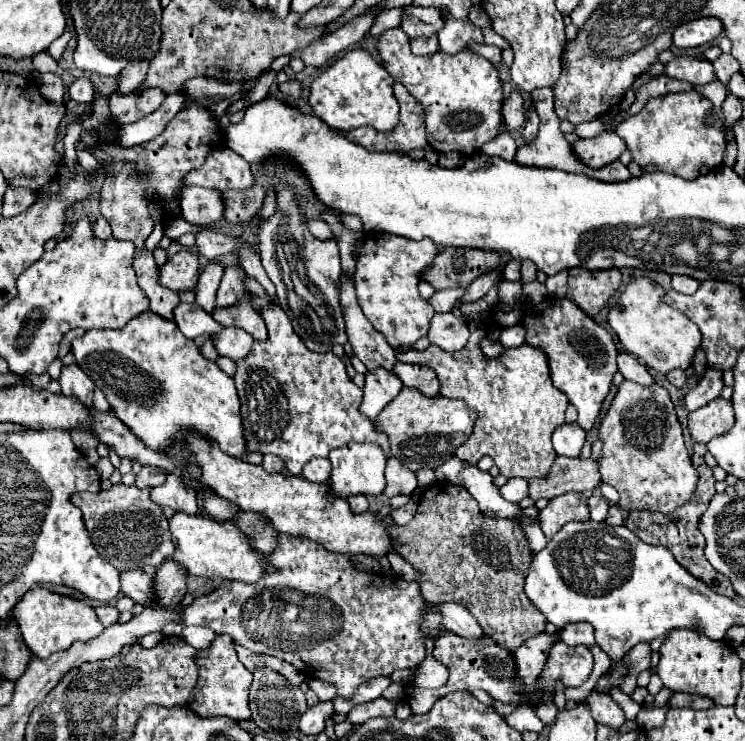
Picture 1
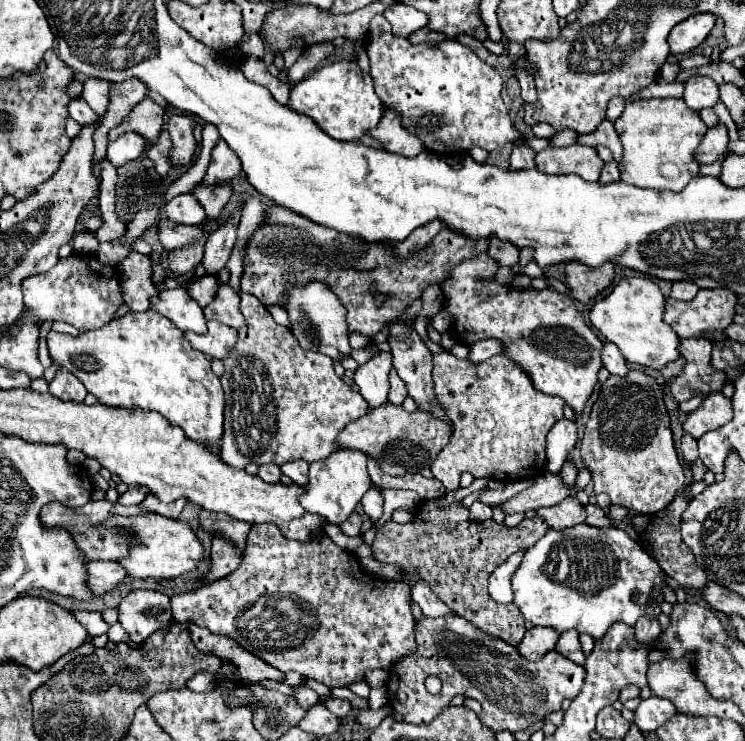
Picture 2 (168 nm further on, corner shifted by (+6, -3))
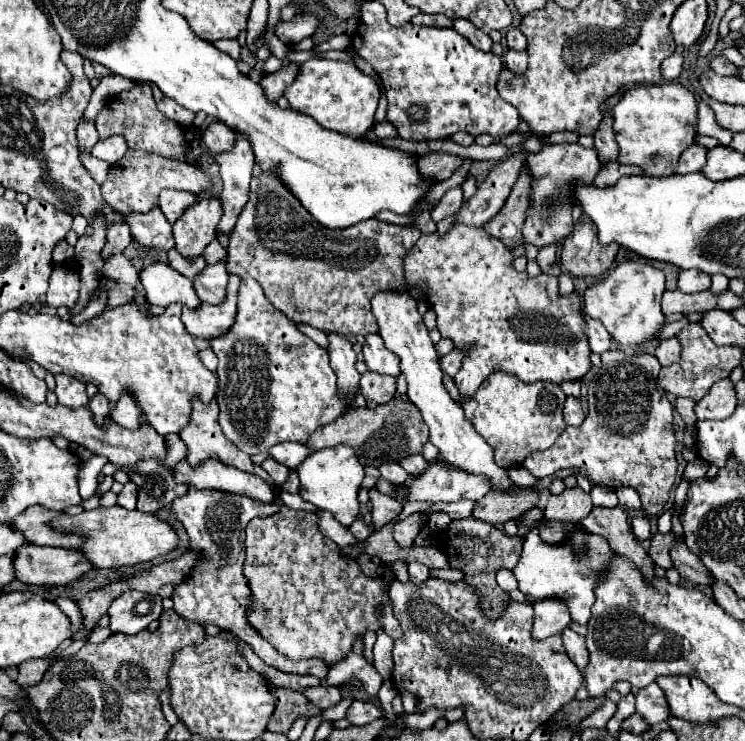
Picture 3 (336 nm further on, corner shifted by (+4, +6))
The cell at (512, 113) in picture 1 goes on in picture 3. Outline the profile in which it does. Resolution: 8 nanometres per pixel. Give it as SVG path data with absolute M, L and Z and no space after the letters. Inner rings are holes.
M506 50L504 54L504 62L510 70L514 72L524 72L526 66L528 66L528 54L526 52L516 52L516 50Z

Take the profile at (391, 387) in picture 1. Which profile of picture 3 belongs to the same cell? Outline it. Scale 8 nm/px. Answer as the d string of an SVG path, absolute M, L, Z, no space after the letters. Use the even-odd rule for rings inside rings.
M368 334L366 336L366 342L362 346L362 354L364 354L364 362L366 362L368 370L378 372L378 374L390 374L390 376L400 374L398 356L386 350L380 334Z

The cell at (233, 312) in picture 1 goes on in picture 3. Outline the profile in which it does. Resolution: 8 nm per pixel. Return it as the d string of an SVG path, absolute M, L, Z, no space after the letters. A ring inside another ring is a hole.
M216 262L206 266L204 272L200 272L200 276L196 276L194 280L198 298L206 304L220 304L226 296L226 284L228 284L226 262Z

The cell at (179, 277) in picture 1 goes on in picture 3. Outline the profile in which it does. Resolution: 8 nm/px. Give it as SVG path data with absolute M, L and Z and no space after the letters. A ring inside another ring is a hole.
M200 198L196 204L188 206L184 214L172 224L176 250L182 256L196 258L204 248L216 238L216 226L222 216L220 198Z

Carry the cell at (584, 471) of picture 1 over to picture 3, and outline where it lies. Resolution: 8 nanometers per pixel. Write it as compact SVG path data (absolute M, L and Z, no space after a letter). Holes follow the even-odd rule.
M520 488L518 492L488 492L476 502L472 518L488 524L504 524L514 516L520 516L526 508L536 506L538 494L534 488Z

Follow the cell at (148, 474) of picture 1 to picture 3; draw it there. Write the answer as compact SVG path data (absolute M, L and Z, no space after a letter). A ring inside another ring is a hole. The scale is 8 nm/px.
M132 482L124 484L122 492L118 494L118 506L126 508L126 510L134 510L136 508L136 486Z

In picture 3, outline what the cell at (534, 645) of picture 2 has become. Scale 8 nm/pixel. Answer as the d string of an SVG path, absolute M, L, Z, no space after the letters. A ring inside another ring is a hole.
M536 600L532 628L534 638L544 640L552 634L560 634L570 622L568 606L562 600Z

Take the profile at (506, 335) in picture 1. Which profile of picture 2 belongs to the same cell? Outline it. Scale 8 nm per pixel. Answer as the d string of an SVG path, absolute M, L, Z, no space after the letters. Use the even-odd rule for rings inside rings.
M484 339L484 341L478 341L478 343L470 345L470 361L472 363L486 361L486 359L490 359L494 355L502 355L502 343L500 341Z

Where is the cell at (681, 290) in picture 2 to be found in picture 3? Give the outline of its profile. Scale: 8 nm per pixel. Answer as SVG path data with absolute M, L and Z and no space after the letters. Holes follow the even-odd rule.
M682 270L680 278L678 278L678 288L686 294L708 290L710 284L712 284L712 278L704 272L696 272L696 270Z

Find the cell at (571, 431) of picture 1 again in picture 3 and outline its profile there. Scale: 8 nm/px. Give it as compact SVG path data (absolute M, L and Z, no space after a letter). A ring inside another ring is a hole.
M566 398L566 404L564 404L564 420L568 426L580 426L582 420L584 420L584 410L580 406L580 400L578 398Z

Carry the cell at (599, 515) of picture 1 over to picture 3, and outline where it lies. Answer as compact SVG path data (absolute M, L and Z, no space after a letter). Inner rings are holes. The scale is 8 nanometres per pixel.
M620 506L594 508L580 524L584 524L586 532L604 536L608 540L610 548L616 554L630 558L646 578L654 576L654 562L646 554L646 550L642 546L638 546L638 540L630 530L628 516L626 516L624 508L620 508Z

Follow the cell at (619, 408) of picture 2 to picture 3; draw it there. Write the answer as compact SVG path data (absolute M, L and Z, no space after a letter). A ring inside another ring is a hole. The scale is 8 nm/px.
M622 350L602 354L602 366L588 384L588 414L576 428L566 428L548 450L530 452L522 466L538 476L552 476L562 468L586 470L594 484L620 488L632 486L642 498L642 508L654 516L664 510L676 480L676 438L672 432L672 404L658 384L660 362L654 354L628 356Z

